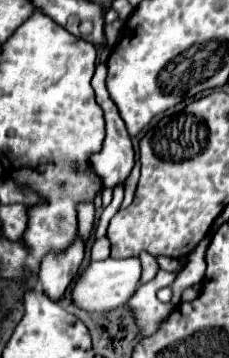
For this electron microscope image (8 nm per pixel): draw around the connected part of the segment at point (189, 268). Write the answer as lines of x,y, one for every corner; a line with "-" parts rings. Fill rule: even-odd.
208,234
208,236
190,252
186,268
176,276
176,282
172,284
172,290
174,290
172,304
174,304
174,306
180,302
180,294
182,294
188,286
194,286
194,284
204,280
204,276
206,276
204,256
206,256
206,248
208,248
208,244
210,244
210,236
212,236
212,234

